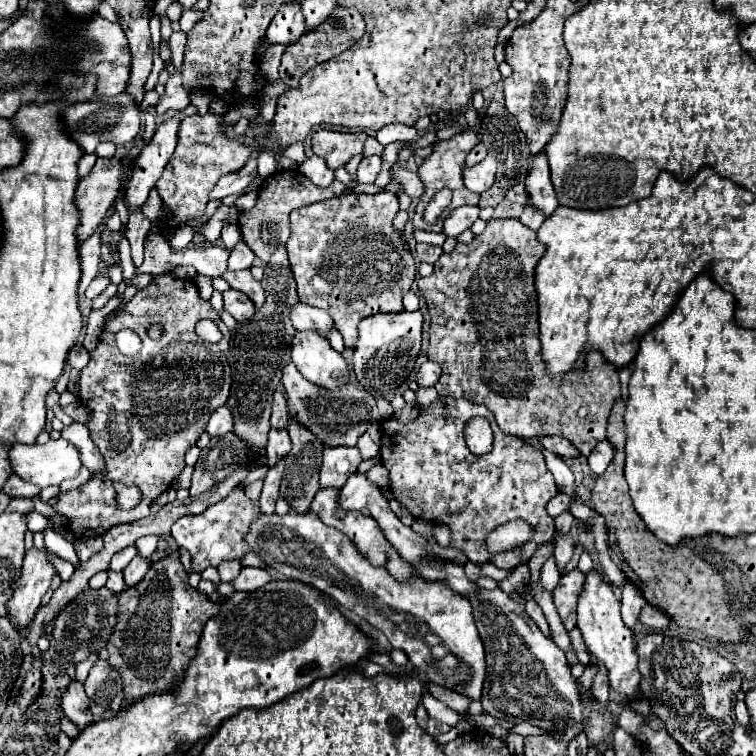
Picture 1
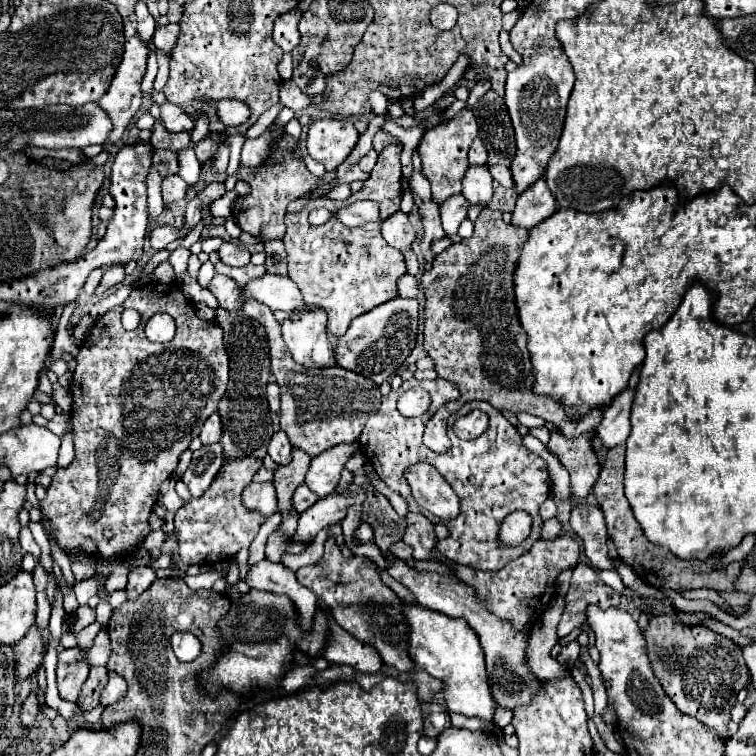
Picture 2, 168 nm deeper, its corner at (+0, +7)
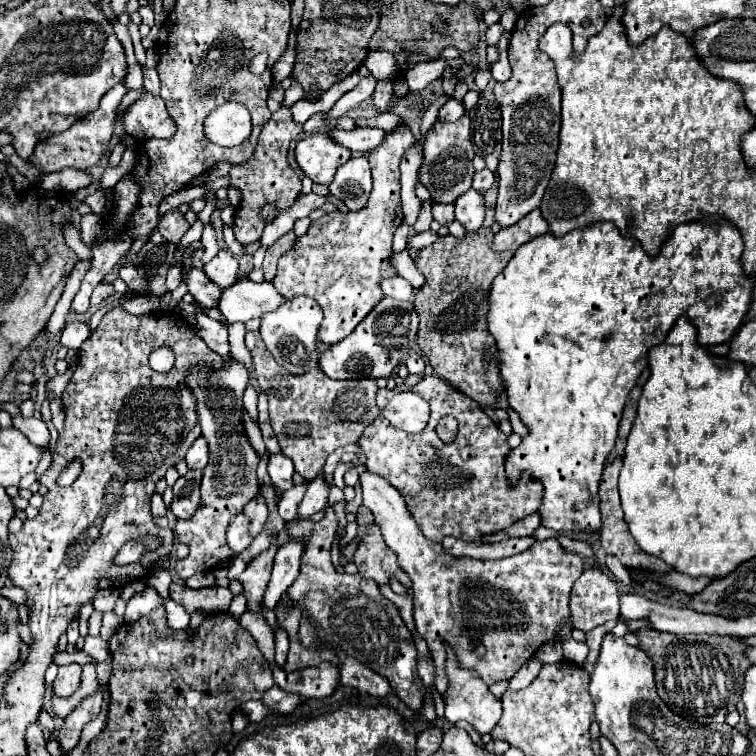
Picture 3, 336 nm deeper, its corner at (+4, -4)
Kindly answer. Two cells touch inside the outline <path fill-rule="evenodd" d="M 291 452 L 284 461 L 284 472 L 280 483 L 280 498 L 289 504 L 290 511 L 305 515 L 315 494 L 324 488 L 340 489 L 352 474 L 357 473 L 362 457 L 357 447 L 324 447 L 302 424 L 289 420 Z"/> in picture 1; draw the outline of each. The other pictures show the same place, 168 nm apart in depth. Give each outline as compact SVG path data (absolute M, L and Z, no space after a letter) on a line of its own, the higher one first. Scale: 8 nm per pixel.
M290 419L286 430L288 430L292 447L291 452L284 461L284 472L280 483L280 498L287 501L290 511L296 512L296 515L305 515L309 511L309 506L315 494L320 491L319 471L323 461L324 446L296 420Z
M324 447L320 465L320 489L340 489L352 474L357 473L362 457L357 447Z

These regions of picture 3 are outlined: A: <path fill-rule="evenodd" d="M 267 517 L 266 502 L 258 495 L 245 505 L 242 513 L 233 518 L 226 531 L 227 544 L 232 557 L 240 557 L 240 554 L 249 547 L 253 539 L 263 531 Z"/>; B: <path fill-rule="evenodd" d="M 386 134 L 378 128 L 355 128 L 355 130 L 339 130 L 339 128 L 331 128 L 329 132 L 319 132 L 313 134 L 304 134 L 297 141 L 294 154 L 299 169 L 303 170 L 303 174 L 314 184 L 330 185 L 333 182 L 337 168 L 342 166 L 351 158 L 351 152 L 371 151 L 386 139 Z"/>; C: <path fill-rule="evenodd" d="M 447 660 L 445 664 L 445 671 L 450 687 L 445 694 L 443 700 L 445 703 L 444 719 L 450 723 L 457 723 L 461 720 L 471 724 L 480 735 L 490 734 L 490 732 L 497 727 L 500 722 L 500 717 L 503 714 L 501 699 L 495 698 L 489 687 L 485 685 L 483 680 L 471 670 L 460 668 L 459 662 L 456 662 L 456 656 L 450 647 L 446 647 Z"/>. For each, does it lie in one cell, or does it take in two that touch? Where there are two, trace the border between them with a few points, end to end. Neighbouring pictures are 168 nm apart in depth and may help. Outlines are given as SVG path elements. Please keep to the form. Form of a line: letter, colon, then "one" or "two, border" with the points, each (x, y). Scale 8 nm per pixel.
A: two, border (243, 513), (247, 519), (247, 531), (253, 538)
B: two, border (327, 132), (336, 143), (342, 147), (347, 147), (351, 151)
C: one

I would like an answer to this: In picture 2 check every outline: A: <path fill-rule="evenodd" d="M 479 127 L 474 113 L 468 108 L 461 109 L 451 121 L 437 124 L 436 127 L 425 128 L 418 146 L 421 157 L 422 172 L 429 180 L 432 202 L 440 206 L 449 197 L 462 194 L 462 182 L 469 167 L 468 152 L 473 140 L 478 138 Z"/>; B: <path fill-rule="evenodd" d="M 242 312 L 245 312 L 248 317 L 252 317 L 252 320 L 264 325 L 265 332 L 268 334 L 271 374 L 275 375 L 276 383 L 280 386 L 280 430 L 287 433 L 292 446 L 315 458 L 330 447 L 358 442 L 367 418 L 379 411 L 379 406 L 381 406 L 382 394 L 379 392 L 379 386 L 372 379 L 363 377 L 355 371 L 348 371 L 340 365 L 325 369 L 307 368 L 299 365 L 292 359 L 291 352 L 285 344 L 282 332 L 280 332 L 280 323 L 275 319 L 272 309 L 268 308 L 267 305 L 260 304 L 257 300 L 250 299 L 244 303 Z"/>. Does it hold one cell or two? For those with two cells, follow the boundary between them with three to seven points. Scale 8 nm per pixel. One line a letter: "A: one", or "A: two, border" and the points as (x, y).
A: one
B: one

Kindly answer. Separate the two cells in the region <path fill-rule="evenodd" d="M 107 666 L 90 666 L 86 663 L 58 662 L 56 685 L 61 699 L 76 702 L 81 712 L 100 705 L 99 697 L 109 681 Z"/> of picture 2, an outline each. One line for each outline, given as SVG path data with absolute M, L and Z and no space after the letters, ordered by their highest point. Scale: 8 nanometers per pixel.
M78 660L72 663L58 662L56 685L61 699L67 702L78 701L85 680L87 680L89 675L89 671L90 665L78 662Z
M90 666L79 700L76 701L81 712L95 709L100 705L99 697L109 681L109 672L107 666Z

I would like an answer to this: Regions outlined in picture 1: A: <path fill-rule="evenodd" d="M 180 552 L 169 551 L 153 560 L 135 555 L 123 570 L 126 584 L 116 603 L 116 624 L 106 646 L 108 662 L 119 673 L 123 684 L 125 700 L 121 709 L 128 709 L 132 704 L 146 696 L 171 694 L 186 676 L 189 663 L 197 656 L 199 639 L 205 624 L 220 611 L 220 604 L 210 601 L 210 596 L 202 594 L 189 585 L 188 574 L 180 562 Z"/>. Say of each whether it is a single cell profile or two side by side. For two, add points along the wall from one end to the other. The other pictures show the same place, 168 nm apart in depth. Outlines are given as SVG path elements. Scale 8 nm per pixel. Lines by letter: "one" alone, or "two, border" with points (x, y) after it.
A: two, border (151, 561), (146, 574), (135, 585), (126, 587)

